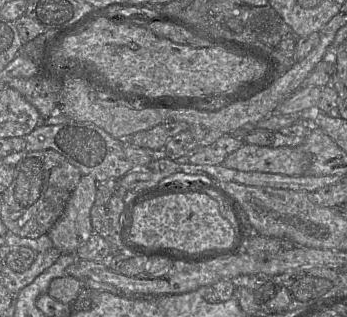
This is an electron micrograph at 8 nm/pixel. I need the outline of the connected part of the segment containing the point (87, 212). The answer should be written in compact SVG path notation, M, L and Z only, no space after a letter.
M82 175L68 199L65 209L47 233L53 247L61 253L75 253L93 234L91 209L98 182L91 175Z

